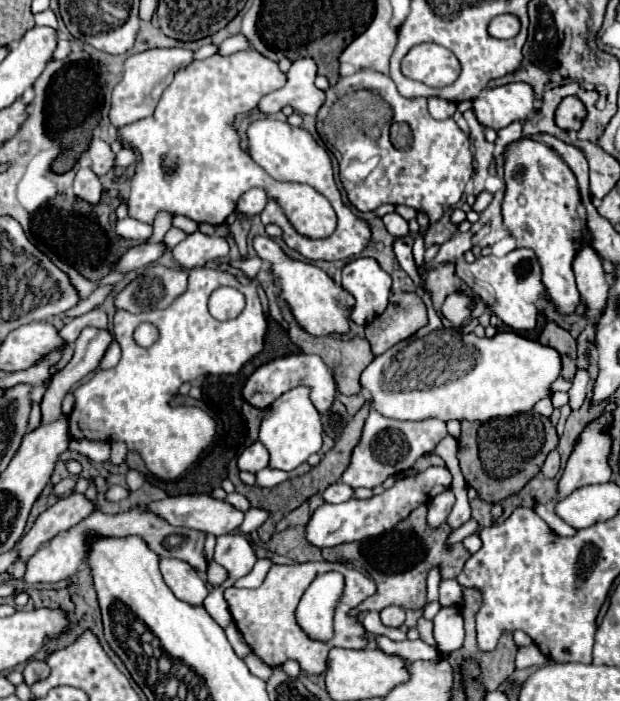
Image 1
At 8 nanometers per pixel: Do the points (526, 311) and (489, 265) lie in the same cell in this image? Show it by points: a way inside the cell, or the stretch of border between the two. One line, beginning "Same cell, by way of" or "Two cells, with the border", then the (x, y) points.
Same cell, by way of (524, 306), (502, 292)

